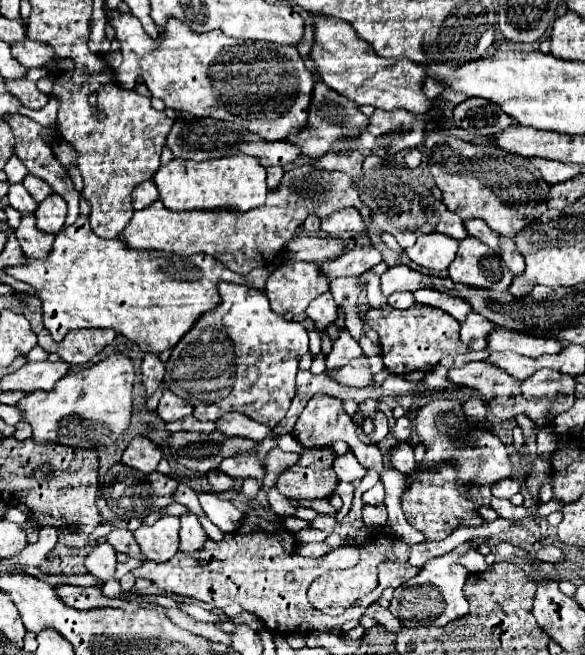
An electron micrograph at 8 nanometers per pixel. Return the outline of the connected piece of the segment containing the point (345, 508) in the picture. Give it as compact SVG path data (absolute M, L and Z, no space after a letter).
M339 483L335 490L335 493L338 494L343 501L343 506L337 512L336 522L342 522L344 517L348 514L351 508L354 488L350 483Z

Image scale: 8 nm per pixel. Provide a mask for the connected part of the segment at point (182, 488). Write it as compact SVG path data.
M180 482L180 484L178 484L178 490L176 490L176 494L174 494L174 500L180 502L180 504L184 504L186 508L190 508L196 516L202 516L202 514L204 514L202 506L200 506L200 502L198 502L198 496L190 490L190 486L188 486L186 482Z

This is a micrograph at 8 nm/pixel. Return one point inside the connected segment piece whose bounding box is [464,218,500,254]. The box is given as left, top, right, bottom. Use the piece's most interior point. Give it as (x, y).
(477, 228)

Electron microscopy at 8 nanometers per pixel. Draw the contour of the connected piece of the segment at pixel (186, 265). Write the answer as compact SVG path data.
M80 216L74 226L68 226L64 232L54 240L54 248L46 260L26 260L24 266L6 268L10 276L16 280L22 280L30 286L34 286L36 294L42 300L44 308L44 326L52 334L56 342L60 342L70 330L78 328L110 328L128 340L136 342L142 352L160 354L168 348L174 348L180 338L196 324L196 320L206 314L208 310L214 310L220 304L218 294L218 282L228 280L234 284L246 284L256 290L264 290L268 270L258 268L256 272L240 276L234 272L228 272L222 262L218 262L214 256L208 254L194 254L194 256L174 256L174 254L162 254L162 252L138 252L126 248L118 238L116 240L102 240L98 238L88 218Z

